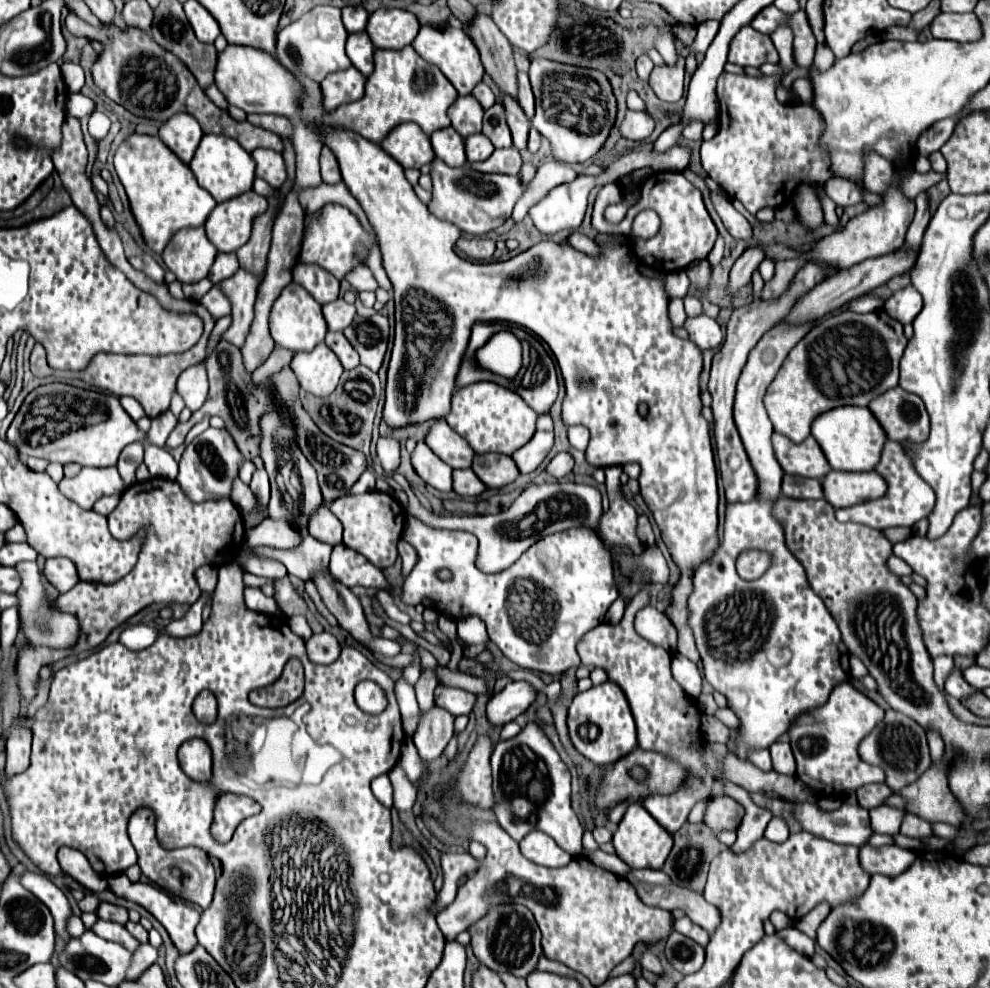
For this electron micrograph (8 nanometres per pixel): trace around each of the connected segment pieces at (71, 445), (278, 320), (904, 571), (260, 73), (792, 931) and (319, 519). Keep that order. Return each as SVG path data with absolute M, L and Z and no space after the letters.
M106 395L106 421L90 425L90 427L80 427L76 431L70 431L66 435L62 435L60 439L54 439L46 445L38 445L38 447L18 447L24 455L32 455L32 457L42 457L48 461L56 461L56 463L78 463L82 467L112 467L118 461L120 451L132 443L144 439L144 433L136 427L136 423L130 419L130 415L122 409L120 401L116 395Z
M296 283L286 285L282 289L280 297L274 301L274 307L270 313L270 335L276 341L276 345L290 349L294 353L312 351L318 343L324 341L326 331L328 331L328 327L326 327L320 303L316 303L314 297L300 285L296 285Z
M892 555L886 565L888 565L888 571L894 573L894 575L898 575L898 577L902 577L902 575L912 575L910 565L906 565L906 561L902 561L902 559L896 557L896 555Z
M228 45L218 55L214 81L228 103L244 109L246 113L274 113L288 119L298 119L302 111L302 99L306 97L300 81L290 71L286 71L280 61L276 61L276 57L256 47Z
M796 927L782 929L782 931L778 931L778 935L780 935L792 949L796 949L798 953L806 953L808 957L814 955L814 939L810 939L808 935L804 935L802 931L798 931Z
M326 503L314 513L310 519L310 535L322 543L328 543L332 547L342 543L342 523L338 521L336 515L330 513Z

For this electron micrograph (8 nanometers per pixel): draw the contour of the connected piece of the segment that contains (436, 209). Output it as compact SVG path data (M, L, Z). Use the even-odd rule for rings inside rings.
M440 159L432 161L430 175L434 183L434 191L432 191L434 201L430 201L428 205L430 213L434 213L442 221L456 225L462 233L470 233L478 237L496 231L500 225L504 225L504 221L512 215L516 201L528 189L528 185L524 185L518 175L486 175L474 171L470 165L454 169Z

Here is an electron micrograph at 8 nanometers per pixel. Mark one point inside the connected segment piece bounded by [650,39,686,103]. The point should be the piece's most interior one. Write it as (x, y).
(669, 86)

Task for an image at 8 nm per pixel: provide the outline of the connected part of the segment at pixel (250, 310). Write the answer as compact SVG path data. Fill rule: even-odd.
M238 269L234 277L220 281L216 285L232 303L232 325L220 339L230 341L236 347L242 347L250 331L250 323L254 319L254 299L256 299L258 283L260 279L254 273L246 269Z

